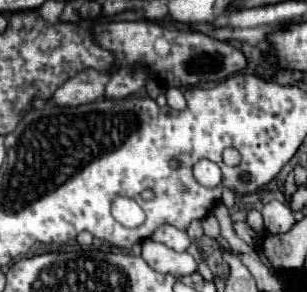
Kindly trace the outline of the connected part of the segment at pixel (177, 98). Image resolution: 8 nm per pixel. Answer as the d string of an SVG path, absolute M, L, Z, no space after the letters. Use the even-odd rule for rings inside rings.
M172 87L172 89L166 91L166 99L168 99L168 105L172 109L184 109L184 105L186 105L186 99L184 99L182 91L176 89L176 87Z

